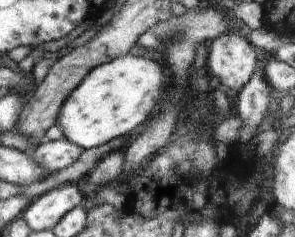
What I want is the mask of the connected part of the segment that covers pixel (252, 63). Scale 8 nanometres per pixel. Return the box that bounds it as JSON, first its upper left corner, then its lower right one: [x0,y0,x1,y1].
[202,33,257,91]

